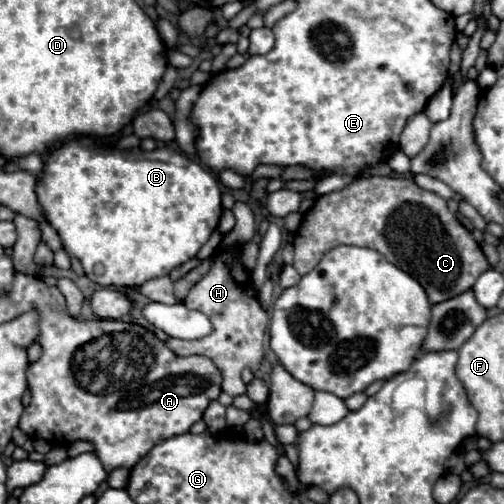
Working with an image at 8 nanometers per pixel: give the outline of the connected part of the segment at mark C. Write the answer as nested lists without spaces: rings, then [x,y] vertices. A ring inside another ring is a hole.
[[[409,175],[365,177],[341,191],[319,197],[319,201],[303,215],[293,245],[293,267],[299,275],[307,275],[321,257],[337,245],[375,249],[389,263],[415,277],[425,287],[431,303],[447,301],[471,289],[475,279],[491,267],[469,229],[465,229],[447,209],[447,201],[421,189]]]

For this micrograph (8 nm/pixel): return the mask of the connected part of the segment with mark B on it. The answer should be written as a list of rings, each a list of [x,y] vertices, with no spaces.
[[[91,137],[63,143],[49,153],[43,179],[37,181],[37,197],[51,227],[59,233],[63,249],[81,261],[91,281],[103,287],[141,287],[153,277],[167,275],[199,253],[223,213],[219,181],[197,161],[171,147],[149,153],[143,149],[117,151]]]

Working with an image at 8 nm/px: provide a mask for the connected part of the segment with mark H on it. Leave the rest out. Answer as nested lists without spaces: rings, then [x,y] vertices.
[[[237,249],[217,251],[213,259],[215,263],[211,271],[189,291],[189,295],[183,301],[189,309],[203,311],[211,319],[213,333],[195,341],[167,339],[165,343],[177,355],[183,355],[183,357],[185,355],[209,357],[223,373],[223,391],[229,393],[231,397],[237,397],[237,395],[245,395],[247,391],[245,383],[241,381],[243,367],[251,367],[253,371],[257,371],[263,359],[263,335],[265,335],[269,317],[267,317],[267,311],[263,311],[259,305],[257,289],[253,287],[249,273],[243,269],[243,265],[237,259]]]

